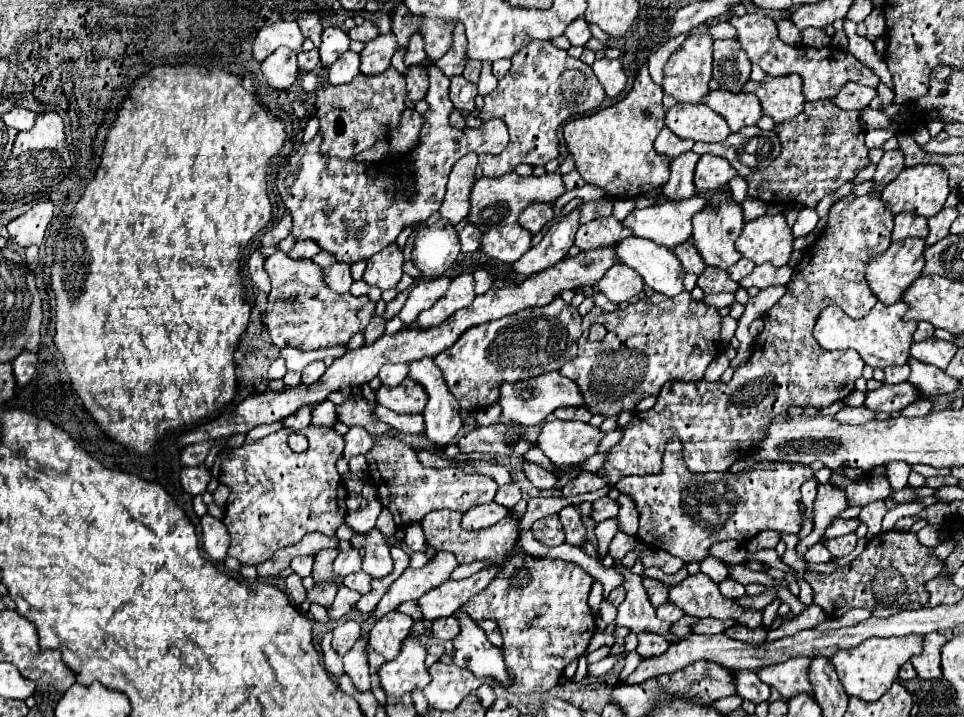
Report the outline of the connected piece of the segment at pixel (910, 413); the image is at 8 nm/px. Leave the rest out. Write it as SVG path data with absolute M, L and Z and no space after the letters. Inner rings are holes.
M920 399L902 409L900 414L904 417L923 417L926 416L931 409L932 403L928 399Z

